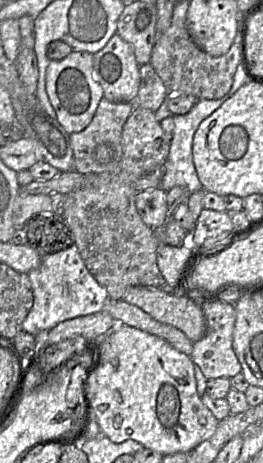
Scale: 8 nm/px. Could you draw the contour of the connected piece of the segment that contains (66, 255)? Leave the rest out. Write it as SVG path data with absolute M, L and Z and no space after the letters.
M74 243L63 251L41 257L40 265L28 273L34 302L22 323L22 331L36 335L63 321L103 310L109 294L89 272Z

